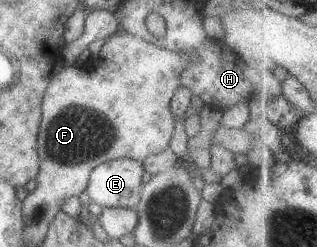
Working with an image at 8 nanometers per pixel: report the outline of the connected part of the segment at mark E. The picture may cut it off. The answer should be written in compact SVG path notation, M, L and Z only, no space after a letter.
M117 158L96 165L89 172L85 193L101 208L134 208L140 202L142 162Z

